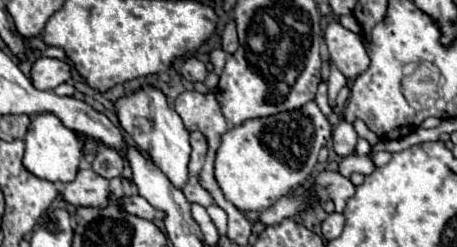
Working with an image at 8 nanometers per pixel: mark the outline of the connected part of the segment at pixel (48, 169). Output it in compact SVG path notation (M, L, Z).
M36 114L32 118L30 130L24 138L26 152L24 152L24 166L38 178L50 182L72 182L78 174L78 166L82 160L82 144L76 132L68 130L58 116L54 114Z

